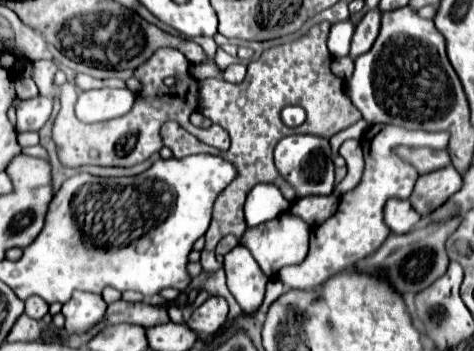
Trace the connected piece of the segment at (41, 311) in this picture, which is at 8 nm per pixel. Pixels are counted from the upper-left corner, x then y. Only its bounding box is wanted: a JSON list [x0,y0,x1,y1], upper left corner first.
[25,295,49,321]

